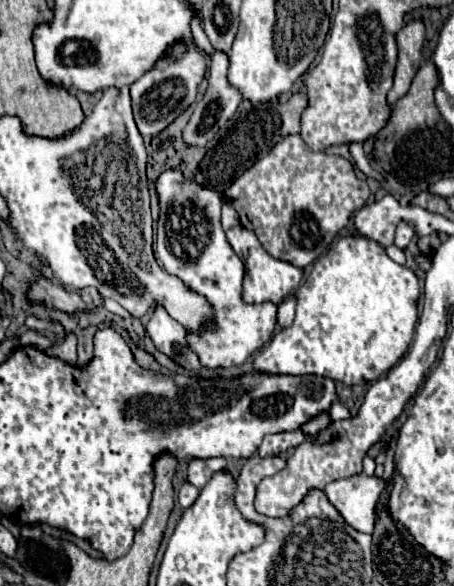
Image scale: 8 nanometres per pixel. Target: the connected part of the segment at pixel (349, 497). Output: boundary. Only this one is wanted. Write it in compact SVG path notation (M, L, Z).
M358 474L330 482L324 492L352 528L372 534L376 524L376 504L380 500L382 488L382 478Z

